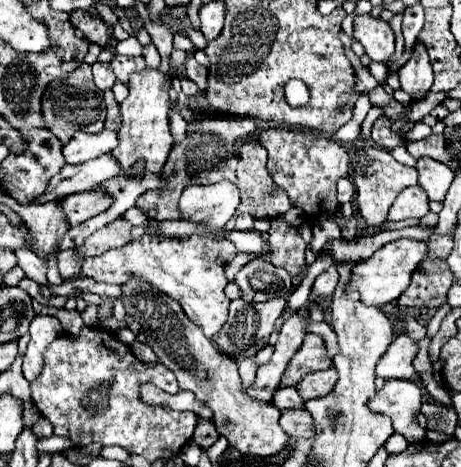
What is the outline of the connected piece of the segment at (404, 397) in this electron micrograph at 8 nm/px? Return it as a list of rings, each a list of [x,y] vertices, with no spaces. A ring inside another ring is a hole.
[[[389,379],[385,381],[383,389],[379,389],[373,399],[369,399],[367,407],[375,413],[391,417],[393,429],[409,443],[425,439],[425,429],[417,423],[421,409],[421,387],[417,383]]]

